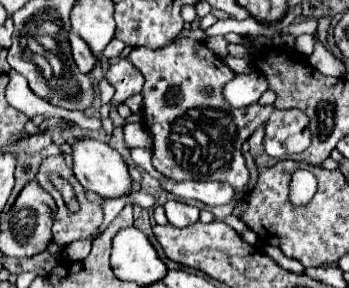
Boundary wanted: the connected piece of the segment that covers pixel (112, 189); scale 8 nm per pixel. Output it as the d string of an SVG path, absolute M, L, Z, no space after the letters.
M82 139L74 145L74 177L84 189L106 199L132 193L132 177L126 161L102 141Z

